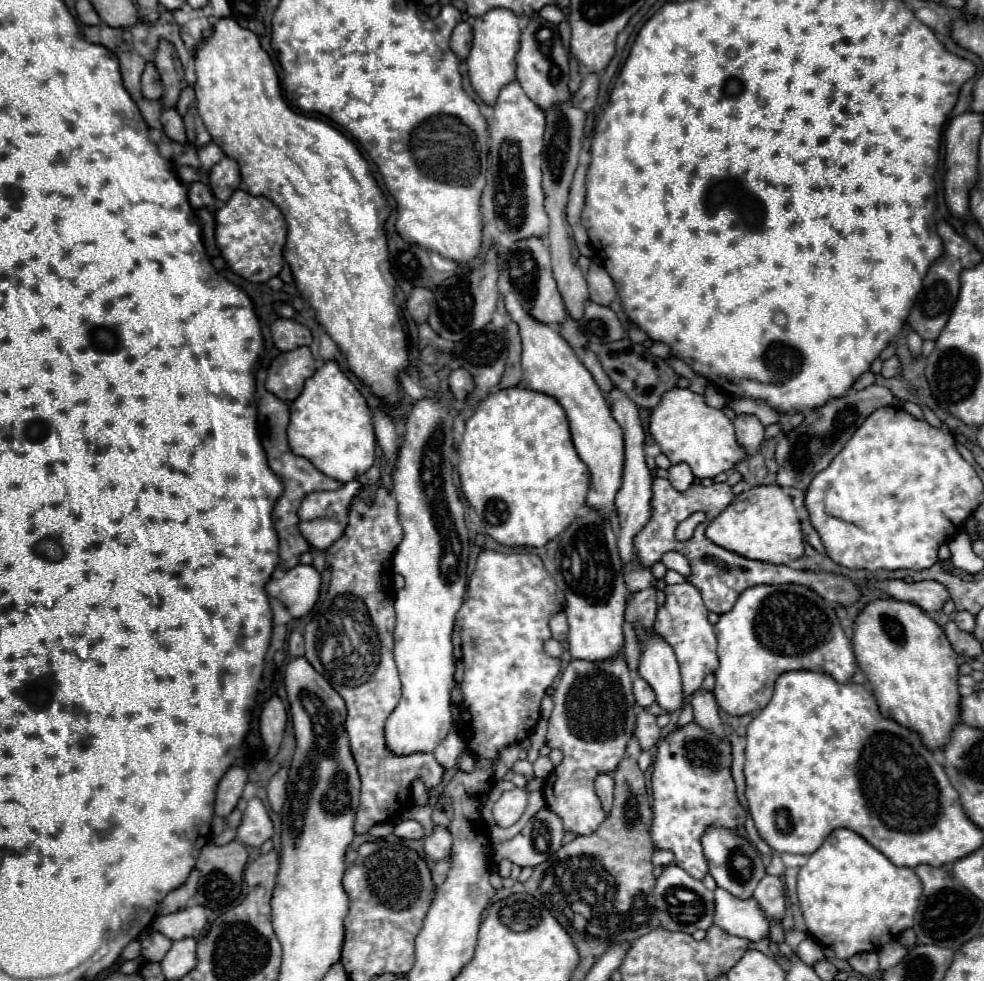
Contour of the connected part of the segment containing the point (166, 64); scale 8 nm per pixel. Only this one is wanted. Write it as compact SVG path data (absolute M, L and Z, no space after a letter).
M160 38L154 62L156 62L156 68L158 68L158 72L162 76L162 84L164 84L164 106L166 108L176 106L180 90L186 86L186 80L184 80L184 70L178 60L174 44Z

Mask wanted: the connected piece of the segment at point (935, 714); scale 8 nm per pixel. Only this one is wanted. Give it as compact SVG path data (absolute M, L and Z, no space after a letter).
M874 600L856 618L852 646L860 670L872 684L872 694L878 700L882 716L894 718L900 726L916 732L928 750L942 750L950 742L954 726L960 722L960 694L958 694L958 664L944 630L918 606L898 600Z

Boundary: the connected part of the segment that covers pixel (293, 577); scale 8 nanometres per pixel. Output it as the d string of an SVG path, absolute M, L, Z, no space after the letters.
M298 564L282 578L272 578L266 584L266 592L268 596L278 598L288 608L292 618L302 618L318 600L320 584L322 580L314 566Z

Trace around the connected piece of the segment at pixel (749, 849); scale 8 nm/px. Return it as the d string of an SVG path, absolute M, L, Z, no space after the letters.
M708 826L704 830L700 842L702 842L702 848L704 848L706 862L708 862L708 872L712 874L716 884L720 888L726 888L734 896L750 898L756 884L766 874L762 858L756 852L756 848L744 836L740 836L736 830L728 830L728 828L720 828L720 826Z

